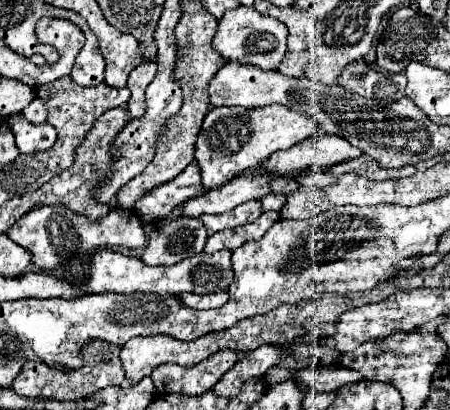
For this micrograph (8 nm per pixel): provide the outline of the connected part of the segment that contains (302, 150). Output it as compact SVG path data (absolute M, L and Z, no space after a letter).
M319 131L317 135L307 137L299 145L283 153L275 153L275 157L269 157L265 165L259 165L259 169L271 169L275 173L287 173L299 177L301 171L307 171L313 165L331 167L343 159L359 155L361 149L355 149L349 141L343 141L343 137L331 137Z

